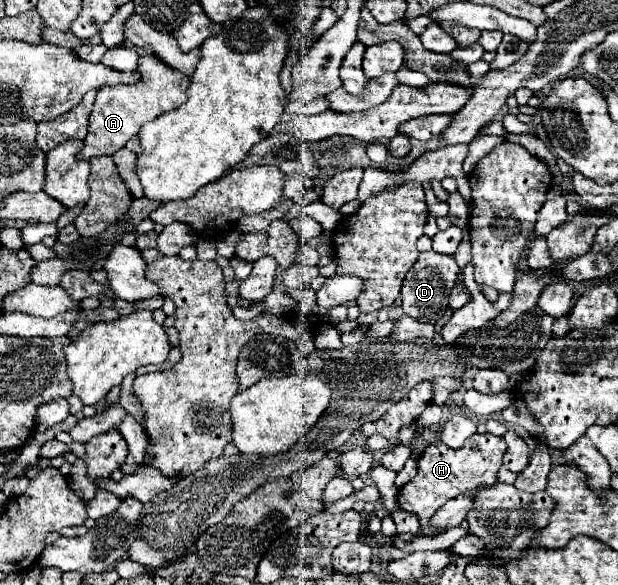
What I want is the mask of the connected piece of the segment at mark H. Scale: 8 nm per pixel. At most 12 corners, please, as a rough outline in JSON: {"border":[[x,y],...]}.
{"border":[[475,433],[461,449],[433,441],[399,507],[431,515],[469,489],[497,483],[503,437]]}

